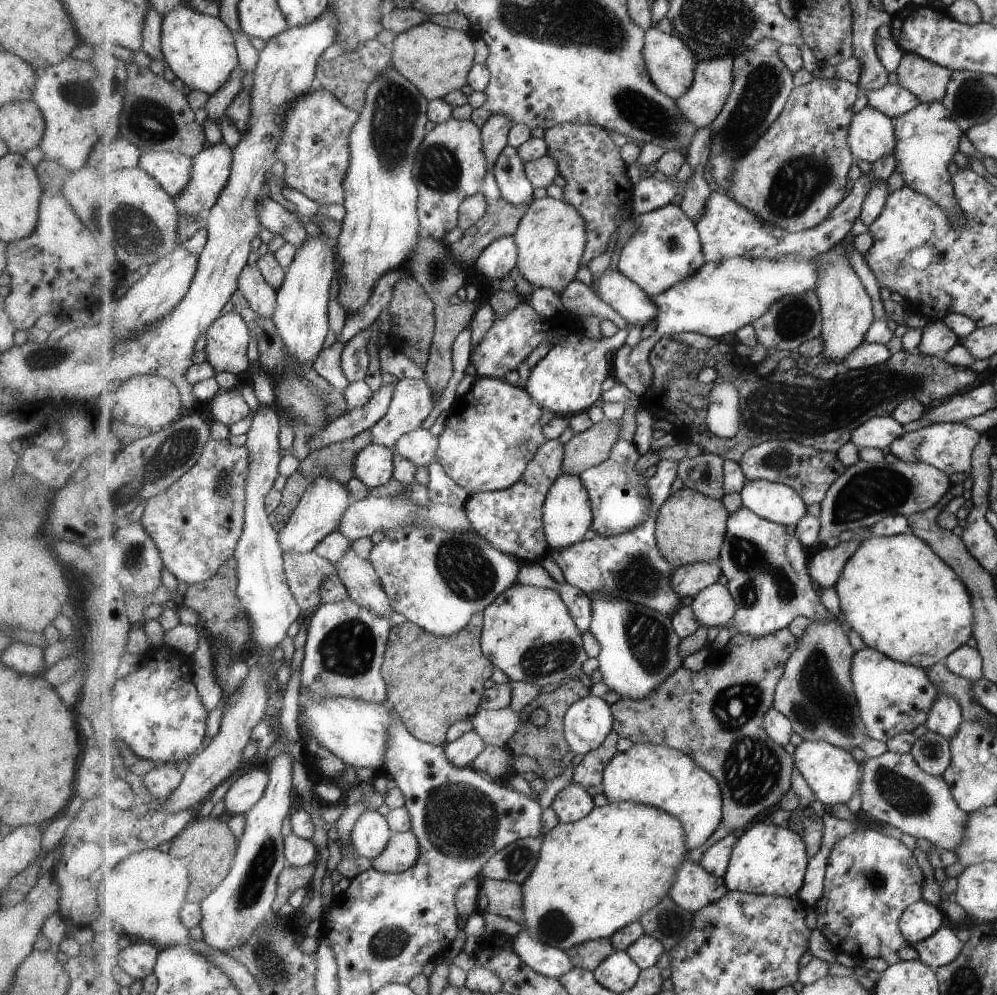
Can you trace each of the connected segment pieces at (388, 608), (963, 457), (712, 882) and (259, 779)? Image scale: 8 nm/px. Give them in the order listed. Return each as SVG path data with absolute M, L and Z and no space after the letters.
M349 549L336 567L339 571L337 576L348 588L350 598L359 606L387 620L395 614L396 610L371 561L364 560L355 550Z
M929 423L923 428L909 431L890 444L890 452L902 461L925 463L949 475L954 472L968 472L972 466L971 456L980 433L959 423Z
M687 859L676 874L669 896L681 908L695 914L719 902L729 891L724 877L711 874L700 862Z
M253 768L243 773L230 787L224 796L225 808L233 814L246 814L265 794L270 781L270 774Z

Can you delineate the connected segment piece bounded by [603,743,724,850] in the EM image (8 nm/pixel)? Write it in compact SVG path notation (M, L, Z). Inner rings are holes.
M634 743L626 751L620 752L607 763L604 770L604 793L610 802L633 801L656 806L680 818L686 832L688 850L707 842L711 834L722 826L724 818L724 795L720 782L708 770L701 768L692 756L670 746L651 743Z

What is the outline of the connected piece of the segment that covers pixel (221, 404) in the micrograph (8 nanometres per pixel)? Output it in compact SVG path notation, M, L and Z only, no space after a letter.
M237 388L219 392L211 401L210 410L214 420L221 421L227 426L252 416L247 400L241 396Z

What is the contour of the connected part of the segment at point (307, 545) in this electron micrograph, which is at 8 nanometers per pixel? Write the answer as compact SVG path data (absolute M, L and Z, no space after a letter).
M321 475L313 479L287 526L279 533L280 545L284 554L308 553L315 550L316 546L325 540L325 537L338 530L341 519L351 503L353 503L353 499L346 483L342 483L329 475Z

